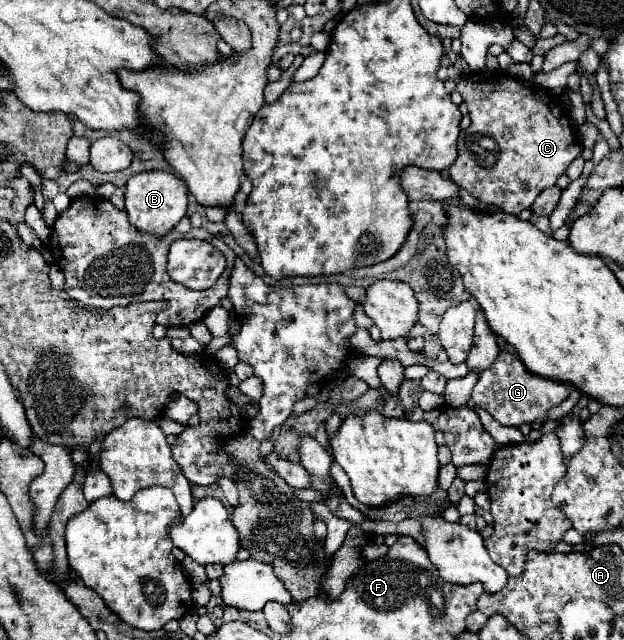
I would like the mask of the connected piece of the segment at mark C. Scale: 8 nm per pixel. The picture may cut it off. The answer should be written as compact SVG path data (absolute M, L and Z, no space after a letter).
M501 71L467 73L457 83L457 91L469 107L471 125L459 135L459 155L449 167L449 177L473 197L477 197L481 203L517 215L519 211L529 209L545 187L555 185L557 177L567 171L573 159L581 157L583 147L579 141L579 133L569 117L569 111L551 93L539 91L537 87L529 87Z

